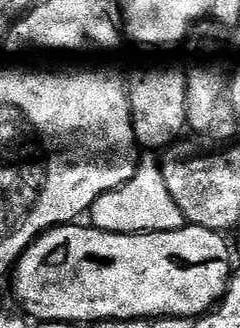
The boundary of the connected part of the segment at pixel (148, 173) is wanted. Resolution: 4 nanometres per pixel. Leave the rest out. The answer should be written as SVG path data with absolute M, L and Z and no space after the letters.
M142 159L131 183L107 196L101 196L91 209L92 227L100 232L119 236L139 236L150 232L178 232L186 227L186 220L163 182L161 164L158 161Z

